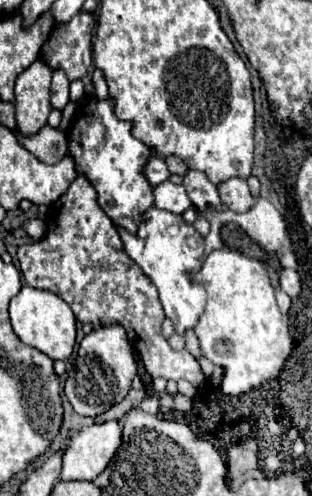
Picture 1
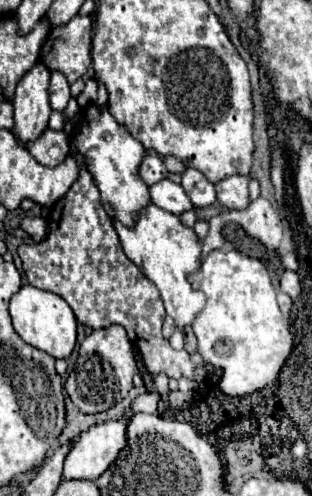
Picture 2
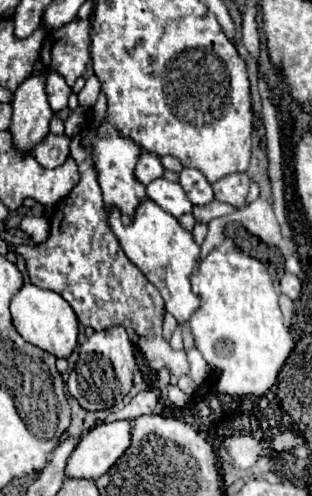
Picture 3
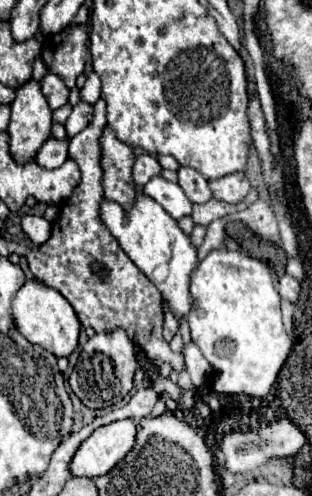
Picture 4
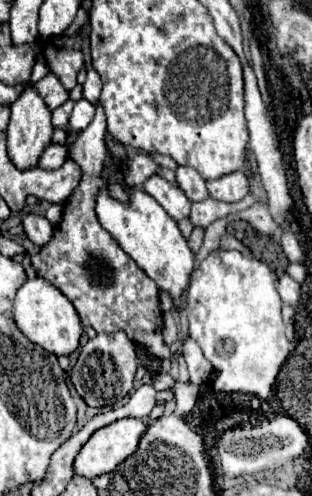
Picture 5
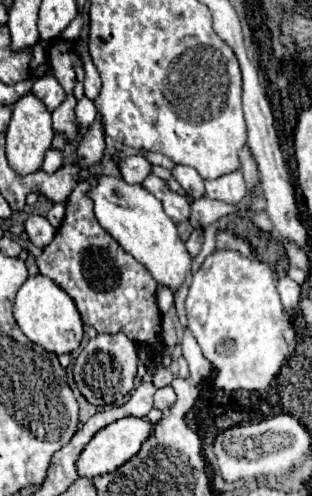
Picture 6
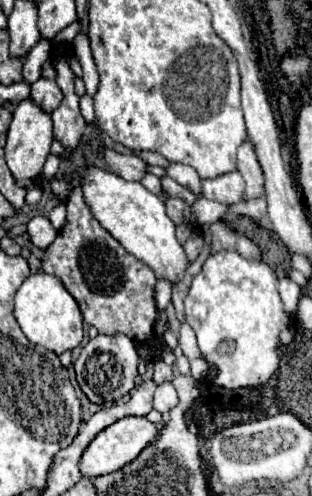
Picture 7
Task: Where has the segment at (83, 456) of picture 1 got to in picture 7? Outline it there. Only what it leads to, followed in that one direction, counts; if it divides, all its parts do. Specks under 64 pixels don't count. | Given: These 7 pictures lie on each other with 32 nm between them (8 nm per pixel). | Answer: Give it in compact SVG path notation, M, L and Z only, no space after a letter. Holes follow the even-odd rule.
M140 416L122 418L114 424L110 424L108 428L104 428L102 432L98 432L98 436L92 440L92 444L86 448L84 456L80 458L80 474L86 478L96 478L102 474L116 472L122 466L126 466L130 460L134 460L142 452L142 448L148 446L148 442L152 442L154 438L158 438L156 424L152 424Z

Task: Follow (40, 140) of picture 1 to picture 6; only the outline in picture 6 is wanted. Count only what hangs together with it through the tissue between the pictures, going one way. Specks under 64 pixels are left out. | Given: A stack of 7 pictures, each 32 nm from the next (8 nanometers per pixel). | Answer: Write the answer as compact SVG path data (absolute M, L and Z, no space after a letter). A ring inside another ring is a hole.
M50 148L50 150L44 154L42 170L44 170L44 172L56 172L60 166L62 166L62 150Z

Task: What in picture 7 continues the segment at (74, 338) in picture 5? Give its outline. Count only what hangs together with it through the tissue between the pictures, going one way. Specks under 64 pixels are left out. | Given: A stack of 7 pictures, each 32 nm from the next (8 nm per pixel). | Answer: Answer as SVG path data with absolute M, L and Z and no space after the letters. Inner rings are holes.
M38 272L24 280L24 284L20 286L14 298L14 316L32 344L40 344L56 354L74 350L82 342L84 330L82 330L80 308L76 300L66 292L62 282L50 274Z

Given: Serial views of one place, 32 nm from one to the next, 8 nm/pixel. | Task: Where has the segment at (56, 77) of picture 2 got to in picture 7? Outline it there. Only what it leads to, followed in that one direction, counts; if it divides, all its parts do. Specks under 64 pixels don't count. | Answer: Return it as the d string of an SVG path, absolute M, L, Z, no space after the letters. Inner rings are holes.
M40 78L38 82L32 84L32 92L30 96L46 110L46 112L52 112L64 98L64 94L60 92L60 86L54 82L54 80L48 80L48 78Z

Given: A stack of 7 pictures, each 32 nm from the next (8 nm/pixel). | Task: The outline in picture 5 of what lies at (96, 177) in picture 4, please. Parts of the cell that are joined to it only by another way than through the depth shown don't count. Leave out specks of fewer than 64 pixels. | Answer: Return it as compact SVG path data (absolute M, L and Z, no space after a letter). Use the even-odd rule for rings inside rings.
M96 104L94 120L86 130L76 134L70 146L70 158L82 168L82 180L72 196L64 202L62 220L54 226L54 236L40 248L38 254L30 254L32 268L38 276L56 286L76 308L84 326L92 326L96 332L124 330L128 338L144 346L158 360L178 358L170 352L162 338L162 310L158 286L136 266L136 262L120 248L120 244L102 228L96 216L96 188L104 184L104 108Z

